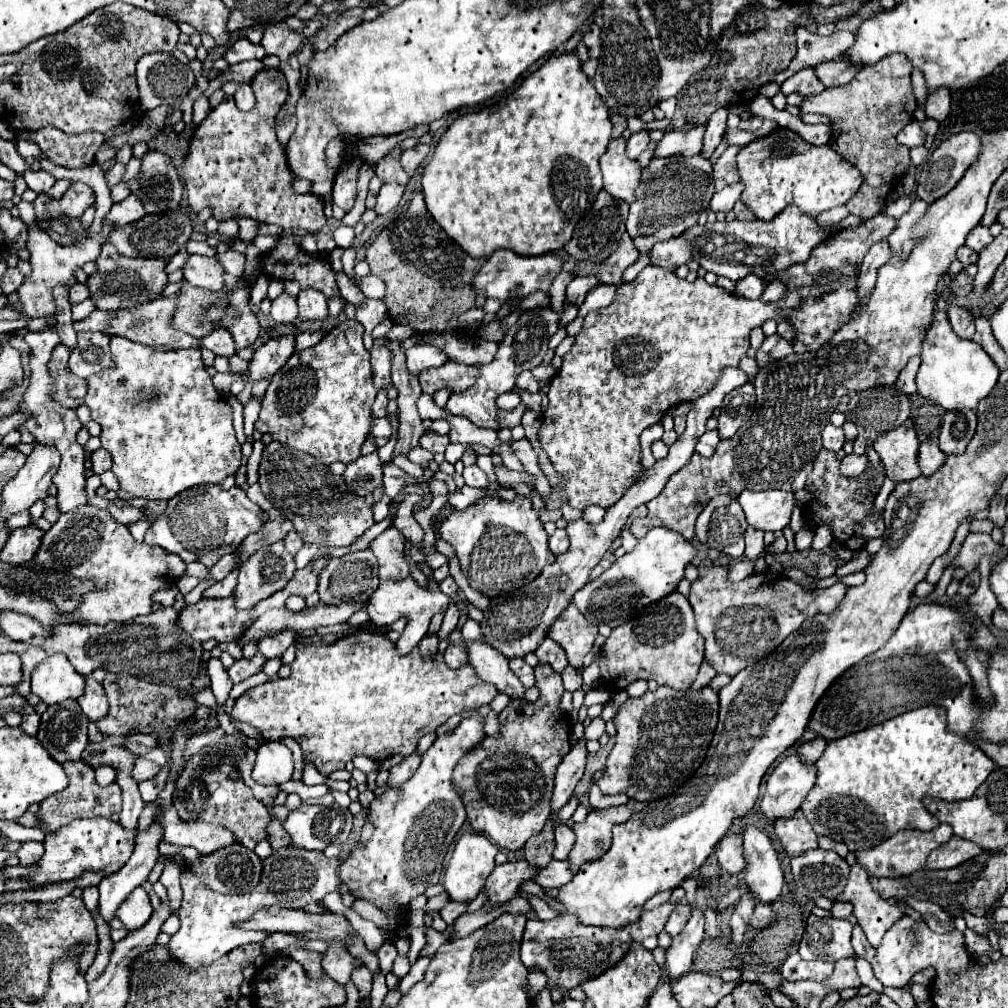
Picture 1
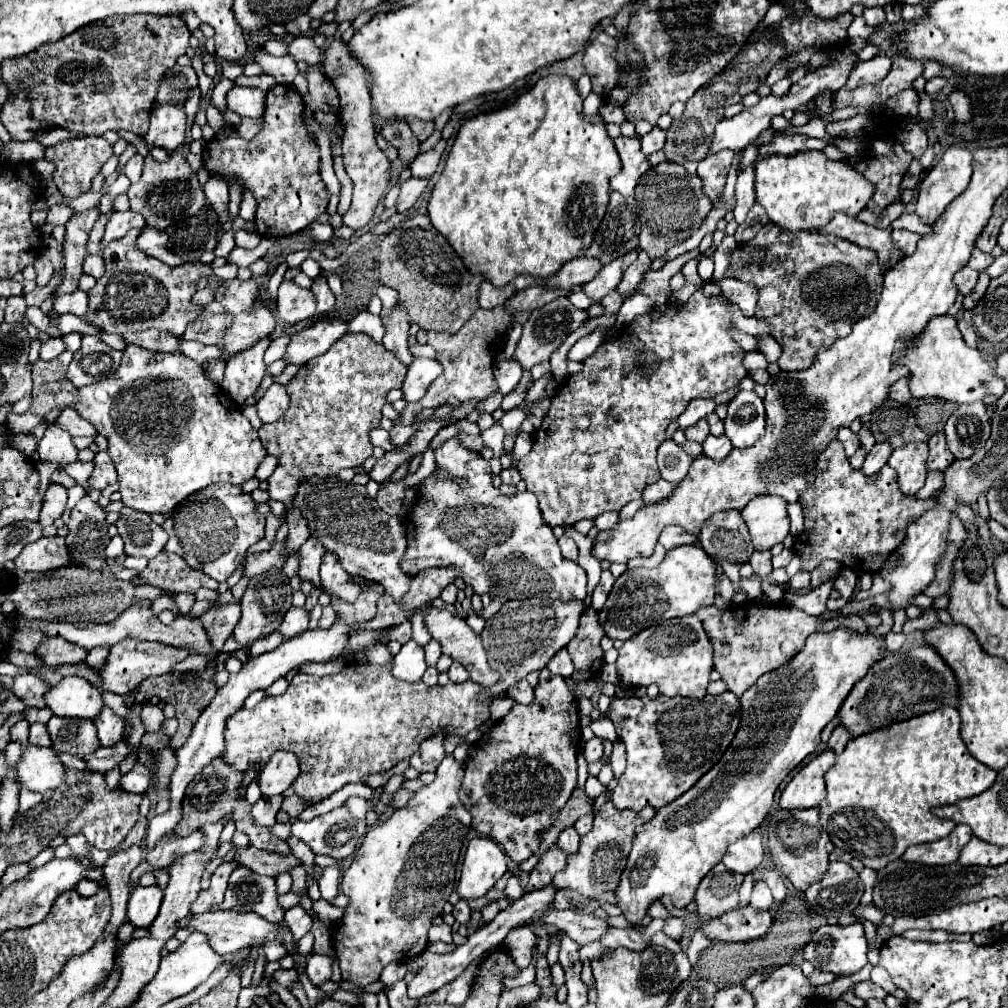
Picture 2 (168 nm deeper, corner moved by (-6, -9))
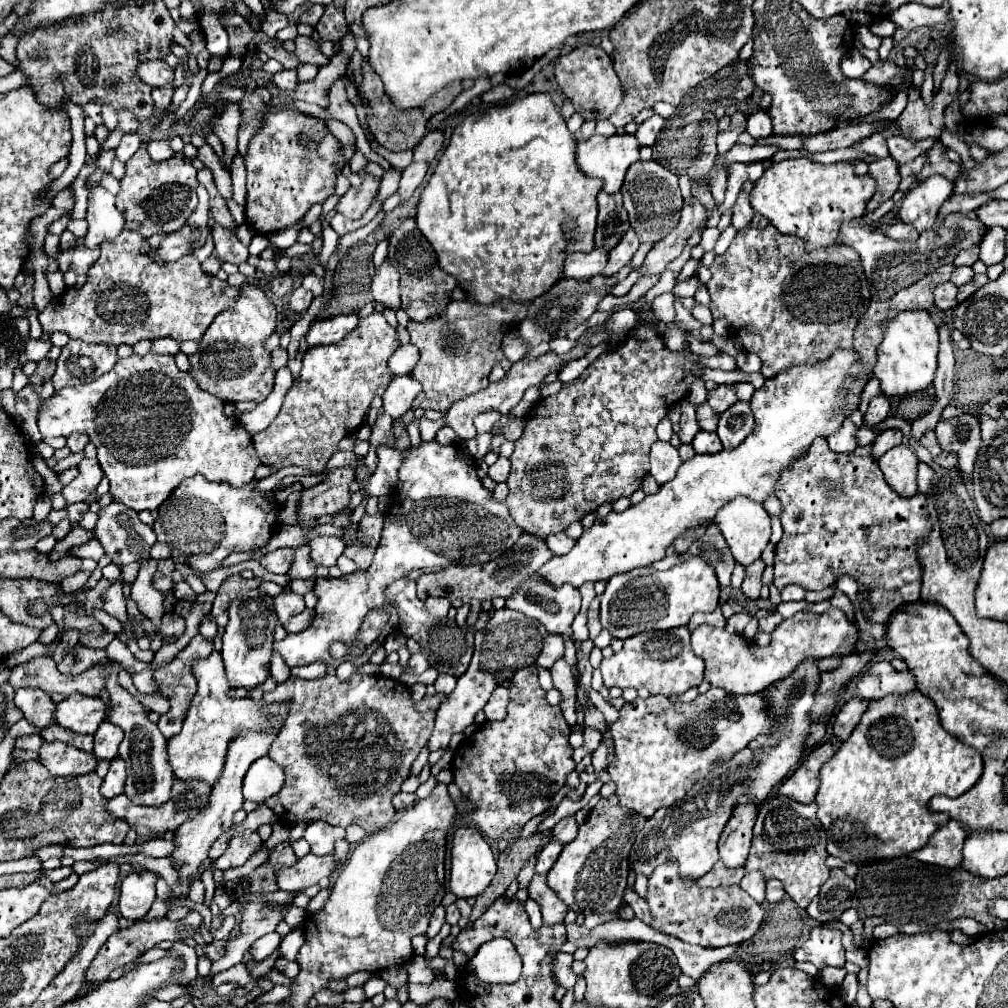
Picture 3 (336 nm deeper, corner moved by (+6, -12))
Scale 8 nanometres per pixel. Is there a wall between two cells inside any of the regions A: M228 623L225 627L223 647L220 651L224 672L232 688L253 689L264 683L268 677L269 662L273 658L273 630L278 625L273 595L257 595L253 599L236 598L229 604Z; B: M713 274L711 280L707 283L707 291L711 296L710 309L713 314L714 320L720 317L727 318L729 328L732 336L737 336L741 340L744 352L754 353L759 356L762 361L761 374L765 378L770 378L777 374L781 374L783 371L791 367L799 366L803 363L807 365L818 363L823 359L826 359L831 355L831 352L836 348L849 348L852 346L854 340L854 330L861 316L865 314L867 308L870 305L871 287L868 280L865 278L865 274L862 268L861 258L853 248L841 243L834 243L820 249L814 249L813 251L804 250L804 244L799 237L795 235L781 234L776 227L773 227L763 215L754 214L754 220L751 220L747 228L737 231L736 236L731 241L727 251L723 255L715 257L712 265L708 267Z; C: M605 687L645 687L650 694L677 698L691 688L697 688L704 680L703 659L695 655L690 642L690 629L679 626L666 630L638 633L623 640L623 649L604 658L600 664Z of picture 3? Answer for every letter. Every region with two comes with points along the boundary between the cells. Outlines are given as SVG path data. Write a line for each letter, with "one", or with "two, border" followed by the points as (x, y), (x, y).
A: one
B: one
C: one

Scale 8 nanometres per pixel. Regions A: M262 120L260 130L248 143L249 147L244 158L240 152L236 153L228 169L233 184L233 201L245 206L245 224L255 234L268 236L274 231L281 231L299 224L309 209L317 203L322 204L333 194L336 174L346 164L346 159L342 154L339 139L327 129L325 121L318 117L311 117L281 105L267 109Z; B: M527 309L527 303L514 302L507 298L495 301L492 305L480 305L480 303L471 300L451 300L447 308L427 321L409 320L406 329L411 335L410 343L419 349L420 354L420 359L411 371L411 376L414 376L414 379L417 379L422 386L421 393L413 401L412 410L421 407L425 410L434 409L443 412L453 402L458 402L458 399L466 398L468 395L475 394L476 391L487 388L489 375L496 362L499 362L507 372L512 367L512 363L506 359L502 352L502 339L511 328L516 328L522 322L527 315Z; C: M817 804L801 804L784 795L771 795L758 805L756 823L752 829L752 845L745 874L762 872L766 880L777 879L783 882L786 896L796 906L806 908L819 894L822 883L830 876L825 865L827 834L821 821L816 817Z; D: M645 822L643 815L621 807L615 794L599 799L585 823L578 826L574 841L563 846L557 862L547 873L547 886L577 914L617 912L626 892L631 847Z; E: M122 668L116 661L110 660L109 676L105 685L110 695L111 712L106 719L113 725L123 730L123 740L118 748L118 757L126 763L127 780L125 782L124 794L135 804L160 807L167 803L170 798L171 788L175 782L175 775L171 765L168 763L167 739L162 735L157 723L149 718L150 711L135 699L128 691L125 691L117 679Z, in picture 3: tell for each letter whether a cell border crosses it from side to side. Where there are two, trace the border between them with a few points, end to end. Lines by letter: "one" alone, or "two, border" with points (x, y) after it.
A: two, border (244, 158), (245, 182), (244, 205)
B: one
C: one
D: one
E: one

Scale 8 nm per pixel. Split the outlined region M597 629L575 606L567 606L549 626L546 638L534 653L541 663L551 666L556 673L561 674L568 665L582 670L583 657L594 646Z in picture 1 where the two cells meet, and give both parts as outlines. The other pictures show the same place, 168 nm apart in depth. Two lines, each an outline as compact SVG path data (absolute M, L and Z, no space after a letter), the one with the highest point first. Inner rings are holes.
M567 606L546 631L546 637L563 647L569 665L582 670L583 657L591 651L597 637L596 625L588 623L575 606Z
M550 637L544 638L534 653L541 663L551 666L556 673L561 674L565 667L569 665L563 647L558 645L557 642L553 642Z

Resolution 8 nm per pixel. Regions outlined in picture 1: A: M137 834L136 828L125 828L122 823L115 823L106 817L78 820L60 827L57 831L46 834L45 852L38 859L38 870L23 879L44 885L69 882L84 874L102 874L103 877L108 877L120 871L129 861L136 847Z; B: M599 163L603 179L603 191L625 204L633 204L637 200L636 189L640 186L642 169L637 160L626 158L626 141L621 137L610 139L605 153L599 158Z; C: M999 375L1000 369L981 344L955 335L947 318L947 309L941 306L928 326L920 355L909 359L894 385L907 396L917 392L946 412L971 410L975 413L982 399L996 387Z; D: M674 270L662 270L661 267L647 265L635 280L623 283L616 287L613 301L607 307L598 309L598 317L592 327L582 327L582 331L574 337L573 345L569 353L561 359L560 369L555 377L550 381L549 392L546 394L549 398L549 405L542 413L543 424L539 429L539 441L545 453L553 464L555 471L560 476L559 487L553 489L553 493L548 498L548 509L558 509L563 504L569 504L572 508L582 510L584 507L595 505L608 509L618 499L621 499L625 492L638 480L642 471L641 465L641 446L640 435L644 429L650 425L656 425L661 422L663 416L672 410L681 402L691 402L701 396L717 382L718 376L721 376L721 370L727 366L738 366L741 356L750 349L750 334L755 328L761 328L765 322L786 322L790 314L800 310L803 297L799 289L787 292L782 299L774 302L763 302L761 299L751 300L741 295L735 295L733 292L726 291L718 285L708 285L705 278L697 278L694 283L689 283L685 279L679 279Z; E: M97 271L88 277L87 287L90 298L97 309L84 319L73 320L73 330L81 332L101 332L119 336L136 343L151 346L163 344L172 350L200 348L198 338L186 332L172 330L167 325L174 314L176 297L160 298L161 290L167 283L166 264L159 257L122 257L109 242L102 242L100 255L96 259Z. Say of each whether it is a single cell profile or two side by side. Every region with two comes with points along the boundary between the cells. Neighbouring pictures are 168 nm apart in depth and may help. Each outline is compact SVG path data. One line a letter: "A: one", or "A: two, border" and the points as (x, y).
A: one
B: one
C: two, border (920, 355), (919, 366), (914, 376), (916, 391)
D: one
E: two, border (159, 298), (112, 311), (97, 309)

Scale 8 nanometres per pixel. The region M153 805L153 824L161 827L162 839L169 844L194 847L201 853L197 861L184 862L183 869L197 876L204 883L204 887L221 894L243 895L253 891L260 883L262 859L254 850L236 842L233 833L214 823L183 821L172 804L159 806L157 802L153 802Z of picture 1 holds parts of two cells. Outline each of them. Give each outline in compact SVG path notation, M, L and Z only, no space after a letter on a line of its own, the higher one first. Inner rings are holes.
M153 802L153 805L153 824L161 827L162 839L169 844L191 846L206 855L236 842L233 833L214 823L183 821L172 804L159 806Z
M239 842L220 847L217 851L206 855L199 855L197 861L184 862L183 869L197 876L204 883L204 887L213 892L229 895L243 895L253 891L260 883L262 871L262 859L255 851L248 849Z

